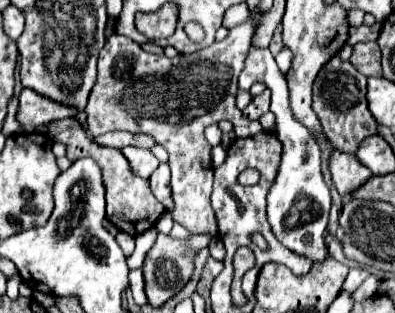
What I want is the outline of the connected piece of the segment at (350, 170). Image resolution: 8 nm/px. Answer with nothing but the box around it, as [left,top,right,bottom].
[330,150,372,196]

